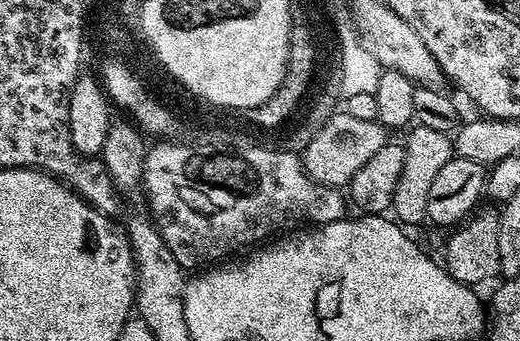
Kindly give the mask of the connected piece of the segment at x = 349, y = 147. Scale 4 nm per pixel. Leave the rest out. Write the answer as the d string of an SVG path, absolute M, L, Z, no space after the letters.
M338 110L328 118L328 122L316 133L312 142L308 142L306 151L301 153L300 159L306 173L315 182L342 190L349 185L356 170L360 170L360 166L364 166L364 162L368 162L368 158L372 158L372 154L380 151L386 143L388 130L377 120L352 118L352 114Z

